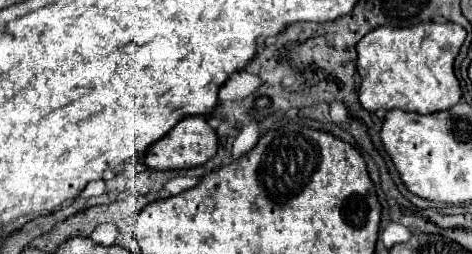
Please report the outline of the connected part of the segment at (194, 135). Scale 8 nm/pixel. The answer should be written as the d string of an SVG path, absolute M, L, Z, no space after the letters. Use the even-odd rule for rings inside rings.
M189 116L183 118L167 136L149 146L145 156L145 166L151 170L183 170L205 164L217 152L217 134L207 124L205 116Z

